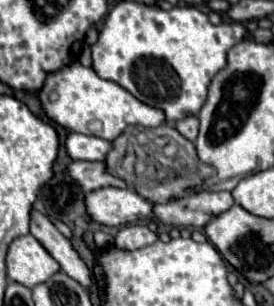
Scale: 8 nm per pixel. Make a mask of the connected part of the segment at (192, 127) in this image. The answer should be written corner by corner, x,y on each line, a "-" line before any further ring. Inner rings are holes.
186,116
184,120
176,122
174,126
176,126
176,130
178,130
184,138
188,138
190,142
196,140
196,136
198,136
198,118
196,118
196,116

